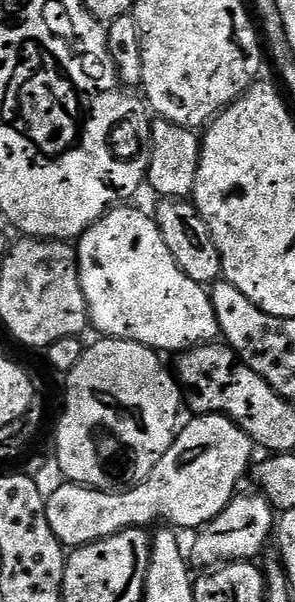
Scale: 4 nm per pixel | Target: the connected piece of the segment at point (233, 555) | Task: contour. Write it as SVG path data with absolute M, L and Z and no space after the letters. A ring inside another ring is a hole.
M237 493L232 502L213 522L208 523L203 532L195 535L196 543L190 550L190 562L193 567L216 568L221 564L229 562L247 562L259 559L263 552L264 545L269 545L274 534L277 515L274 513L271 504L264 499L263 494ZM205 533L205 534L204 534Z

